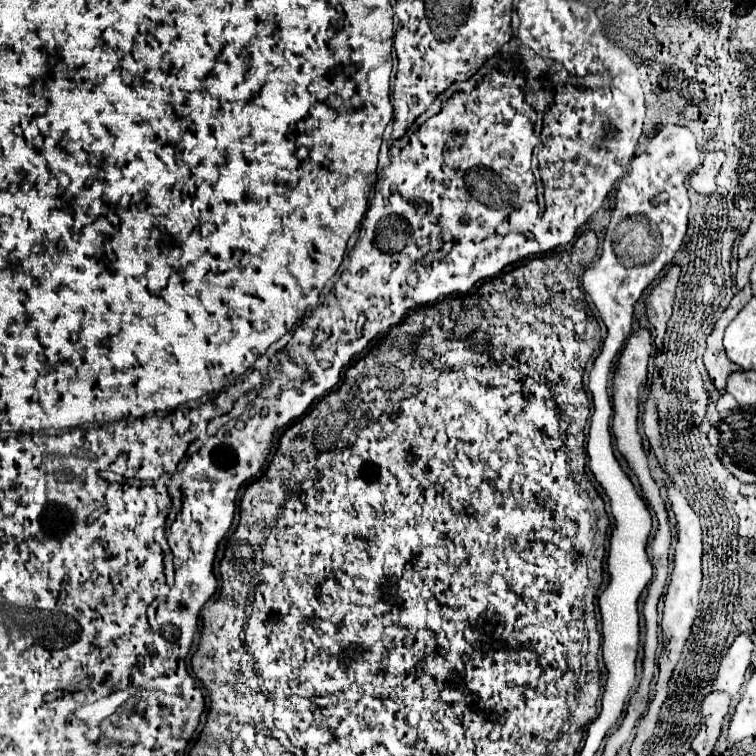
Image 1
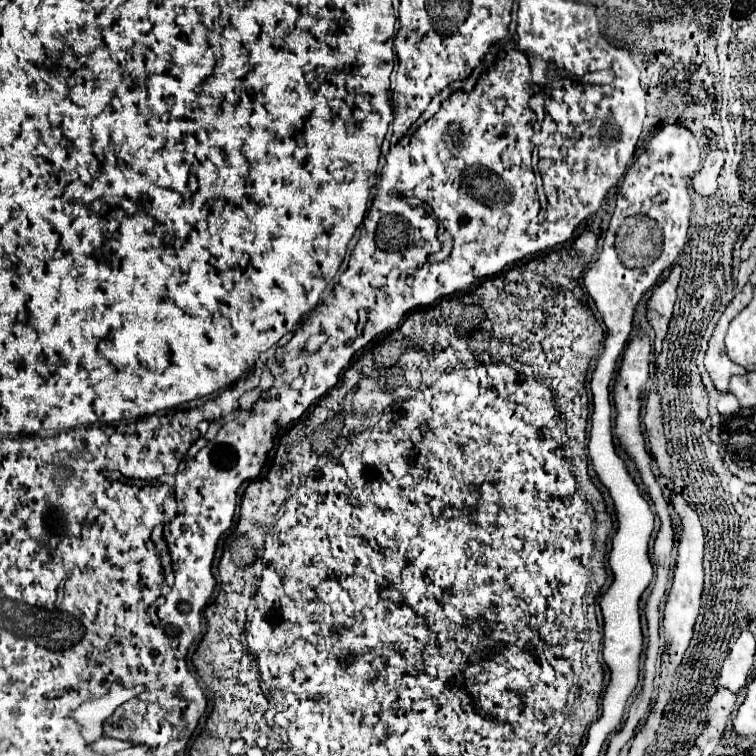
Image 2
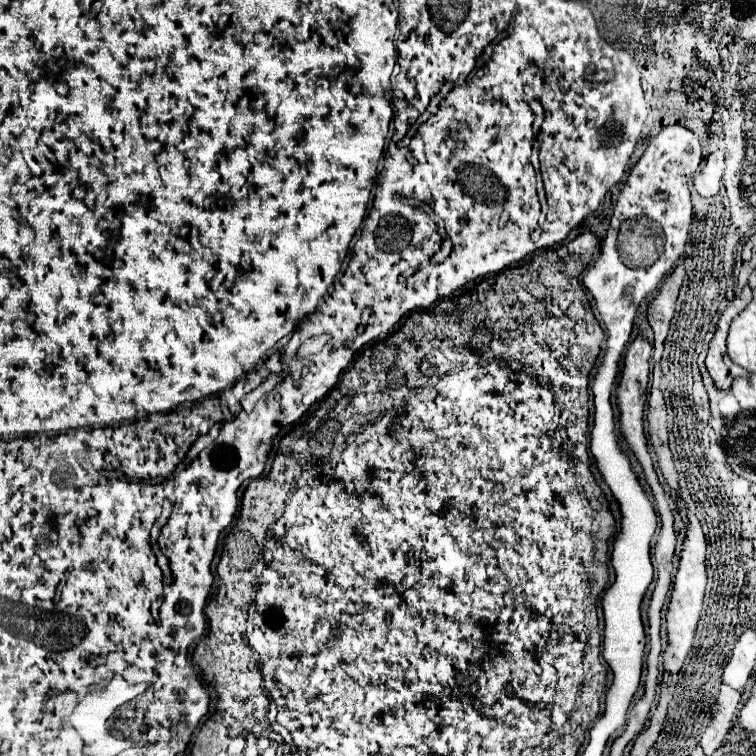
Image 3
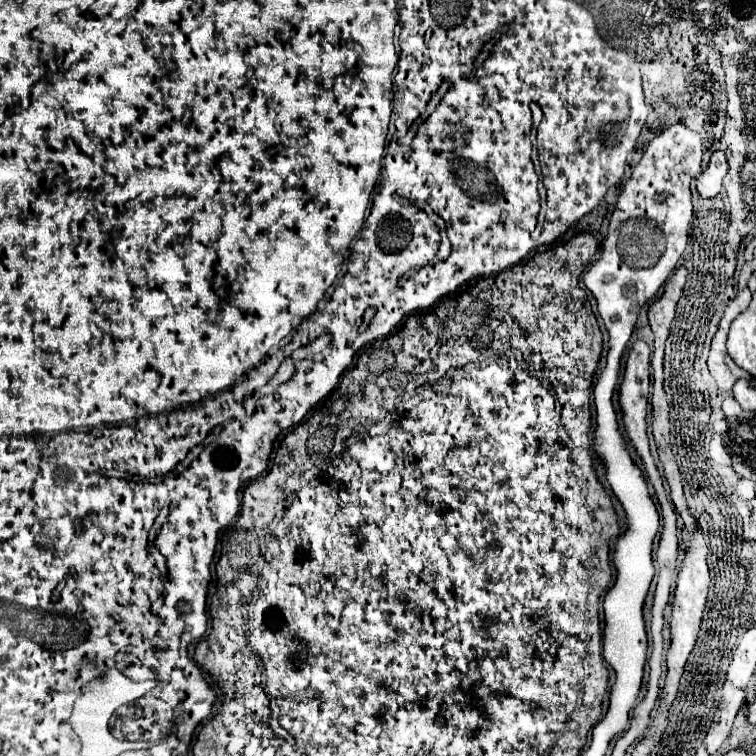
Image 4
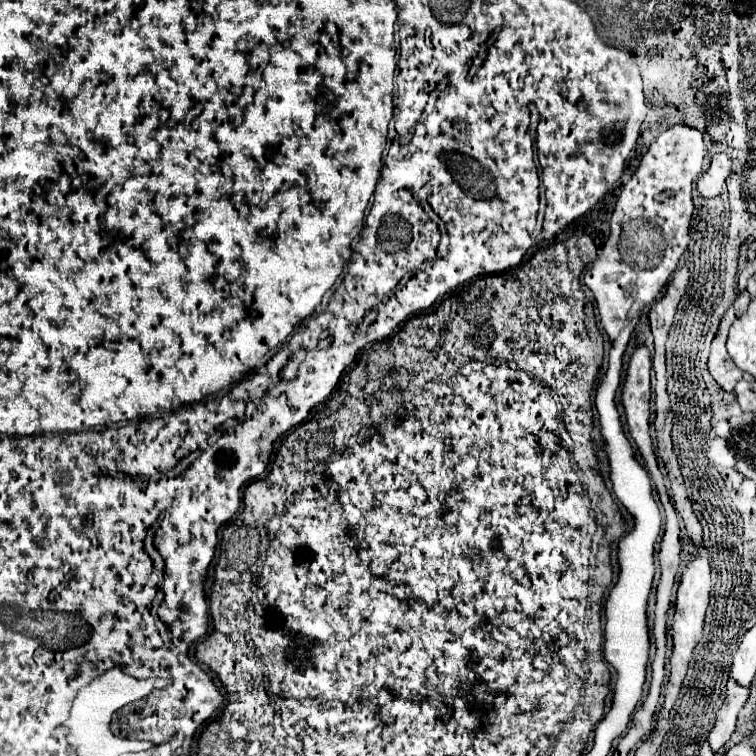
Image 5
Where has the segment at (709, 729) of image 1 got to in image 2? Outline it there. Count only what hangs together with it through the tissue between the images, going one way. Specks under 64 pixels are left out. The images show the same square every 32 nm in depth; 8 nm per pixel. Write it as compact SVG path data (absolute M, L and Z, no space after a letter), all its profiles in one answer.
M720 688L708 700L708 724L704 726L704 740L718 740L731 720L731 714L738 704L738 694L734 695L728 689Z

